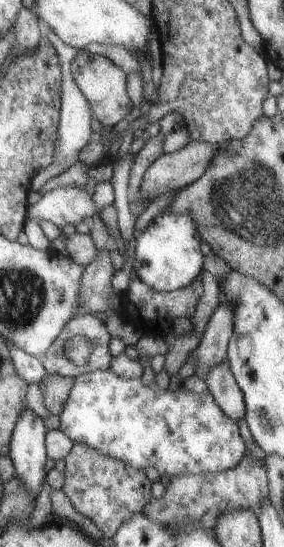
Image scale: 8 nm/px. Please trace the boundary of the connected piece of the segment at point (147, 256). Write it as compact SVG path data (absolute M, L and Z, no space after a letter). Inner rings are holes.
M163 211L155 216L139 235L135 249L134 267L138 278L158 292L184 288L197 279L197 273L203 267L199 230L188 214Z

